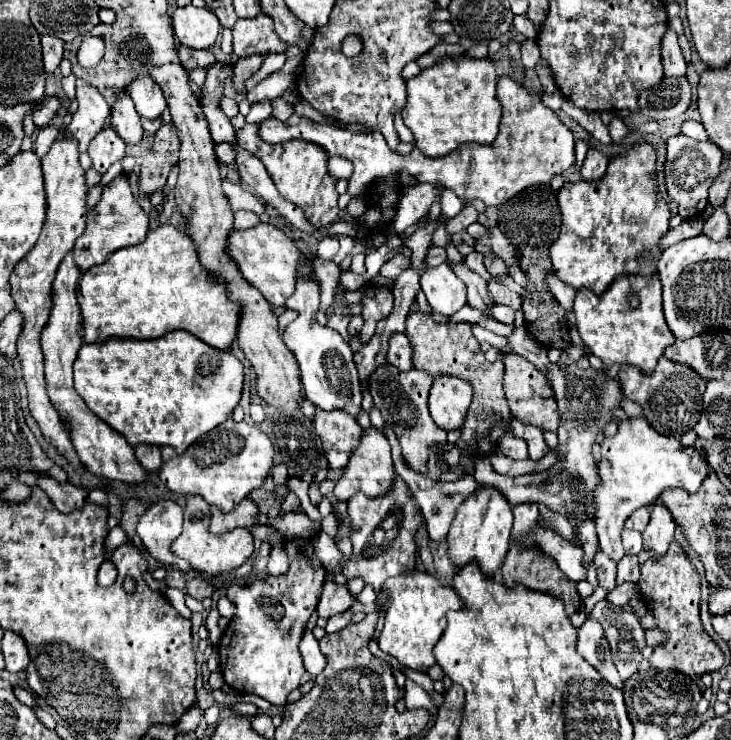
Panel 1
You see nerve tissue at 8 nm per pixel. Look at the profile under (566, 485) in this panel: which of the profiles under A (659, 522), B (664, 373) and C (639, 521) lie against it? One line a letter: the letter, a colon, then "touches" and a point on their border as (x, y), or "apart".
A: apart
B: touches (620, 386)
C: apart

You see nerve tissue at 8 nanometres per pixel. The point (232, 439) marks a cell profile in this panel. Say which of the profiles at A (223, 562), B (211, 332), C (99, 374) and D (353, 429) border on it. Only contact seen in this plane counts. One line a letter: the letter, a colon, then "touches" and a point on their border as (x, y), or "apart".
A: touches (201, 497)
B: apart
C: touches (197, 440)
D: apart

